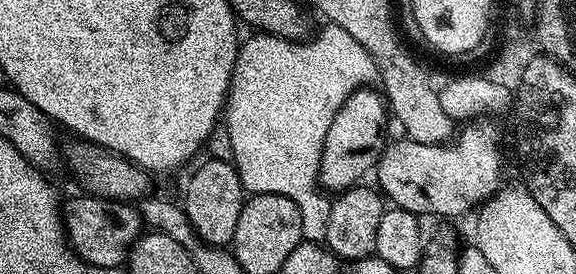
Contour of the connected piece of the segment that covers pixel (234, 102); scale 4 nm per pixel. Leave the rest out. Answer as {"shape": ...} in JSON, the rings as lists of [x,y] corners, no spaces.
{"shape":[[[332,24],[316,38],[304,42],[289,42],[273,34],[254,33],[237,47],[235,72],[229,85],[229,97],[223,111],[223,130],[229,133],[229,146],[233,149],[231,161],[239,172],[239,180],[250,195],[274,194],[295,200],[302,219],[306,223],[324,223],[329,215],[330,199],[321,185],[321,153],[327,128],[335,120],[335,112],[356,90],[368,87],[378,77],[375,60],[343,28]]]}

